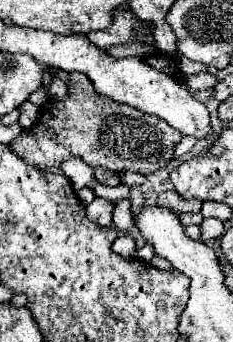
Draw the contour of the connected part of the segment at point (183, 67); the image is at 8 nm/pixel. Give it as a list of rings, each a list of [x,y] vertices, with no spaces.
[[[181,56],[179,58],[179,70],[185,74],[185,76],[189,76],[189,74],[197,74],[197,72],[205,72],[207,70],[207,66],[205,64],[201,64],[201,62],[193,62],[193,60],[187,60],[185,56]]]

